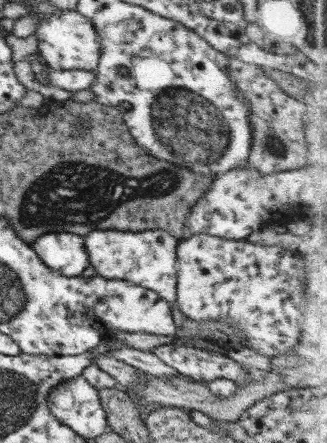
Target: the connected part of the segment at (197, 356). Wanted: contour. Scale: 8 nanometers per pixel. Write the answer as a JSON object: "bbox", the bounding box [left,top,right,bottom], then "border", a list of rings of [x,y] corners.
{"bbox":[153,344,249,382],"border":[[[176,344],[158,346],[153,352],[166,365],[173,367],[178,375],[196,382],[249,380],[247,370],[224,352],[209,352],[193,345]]]}

